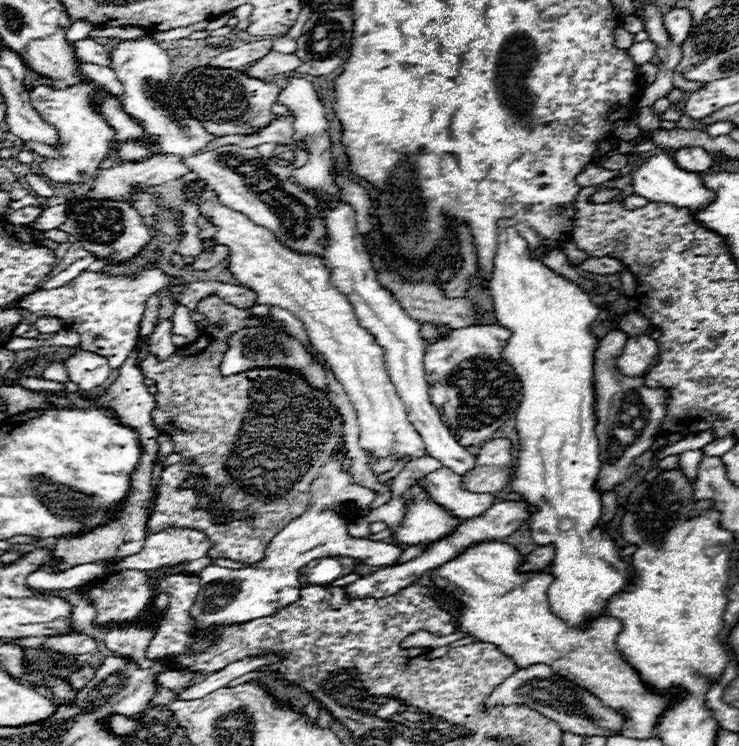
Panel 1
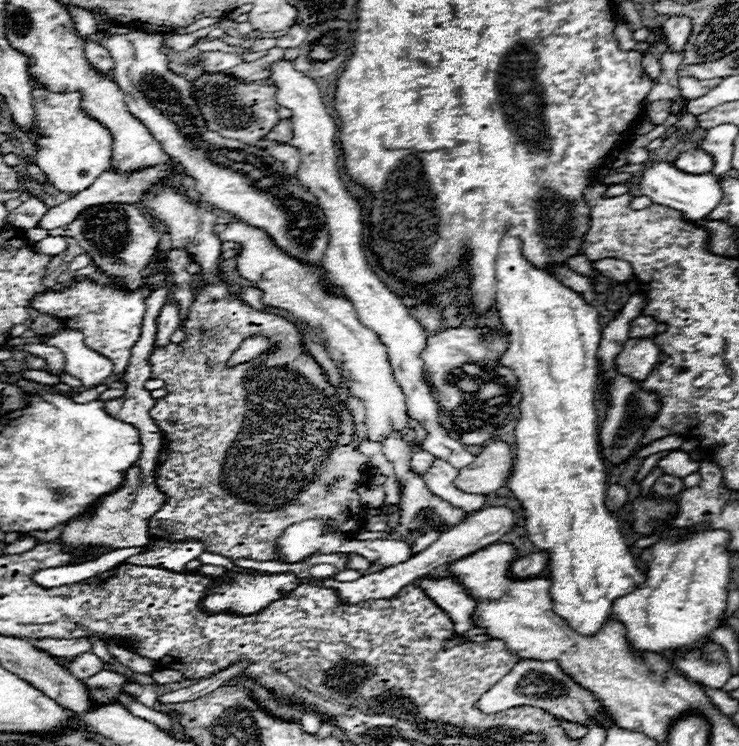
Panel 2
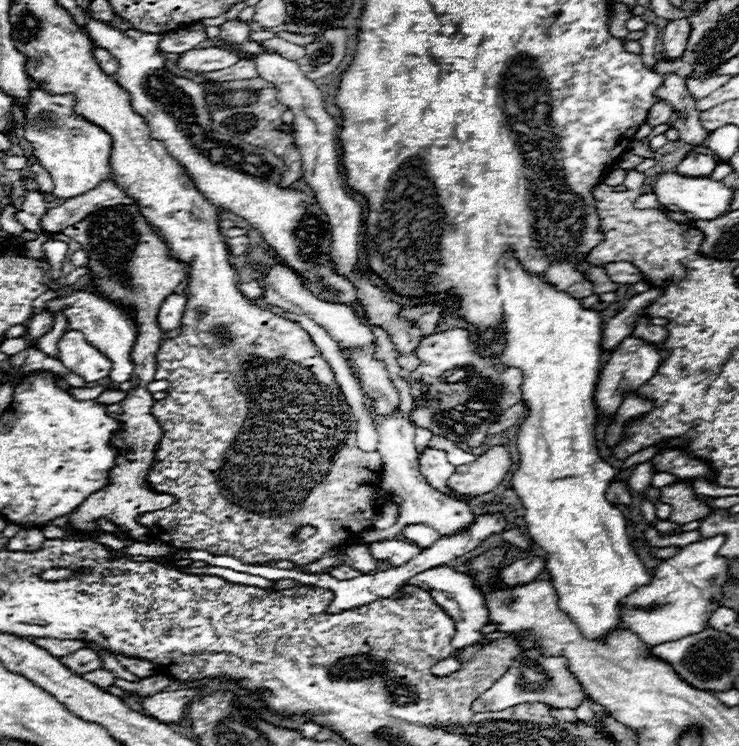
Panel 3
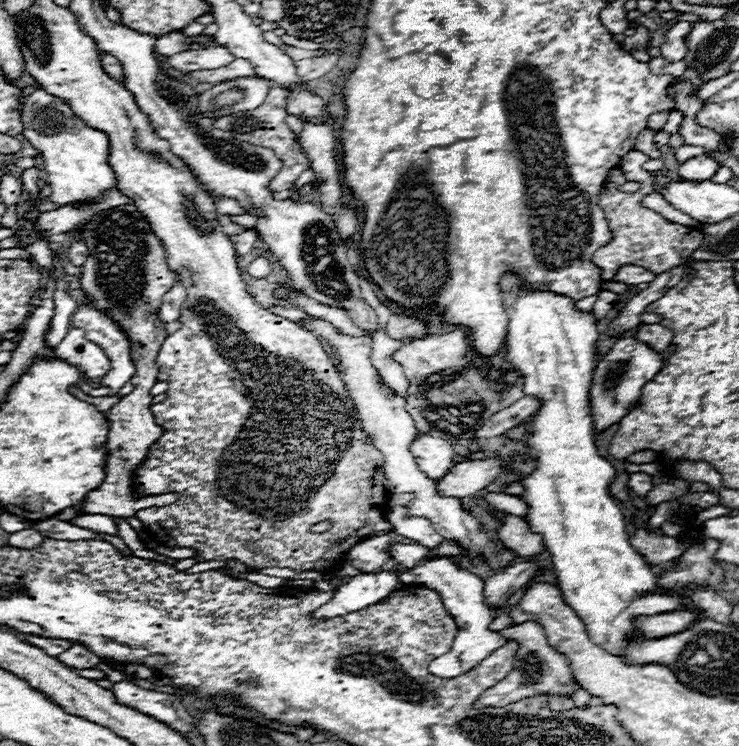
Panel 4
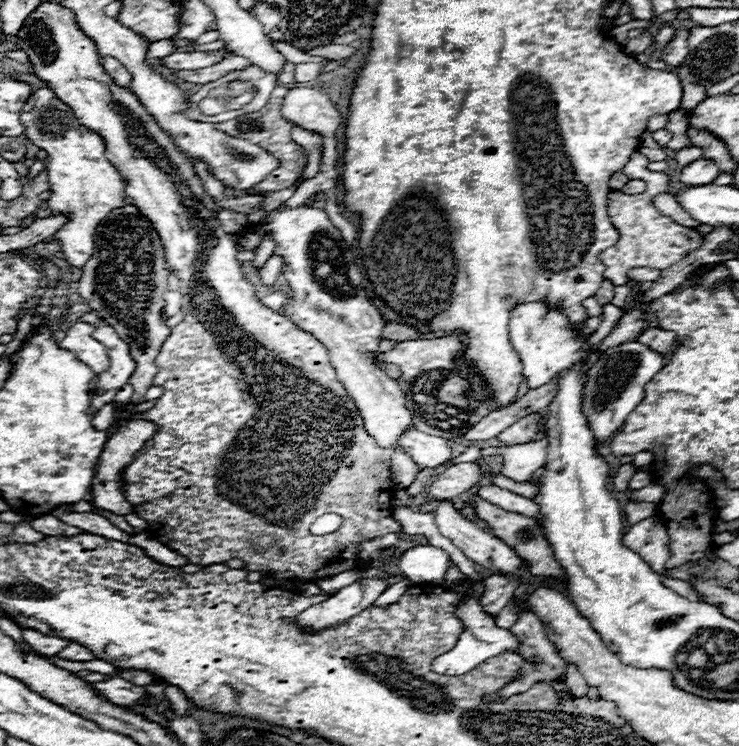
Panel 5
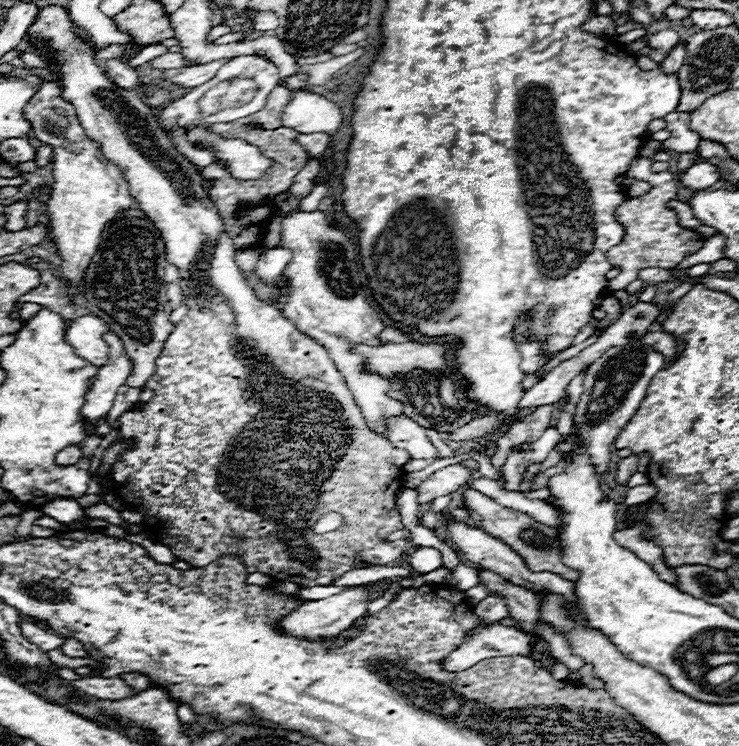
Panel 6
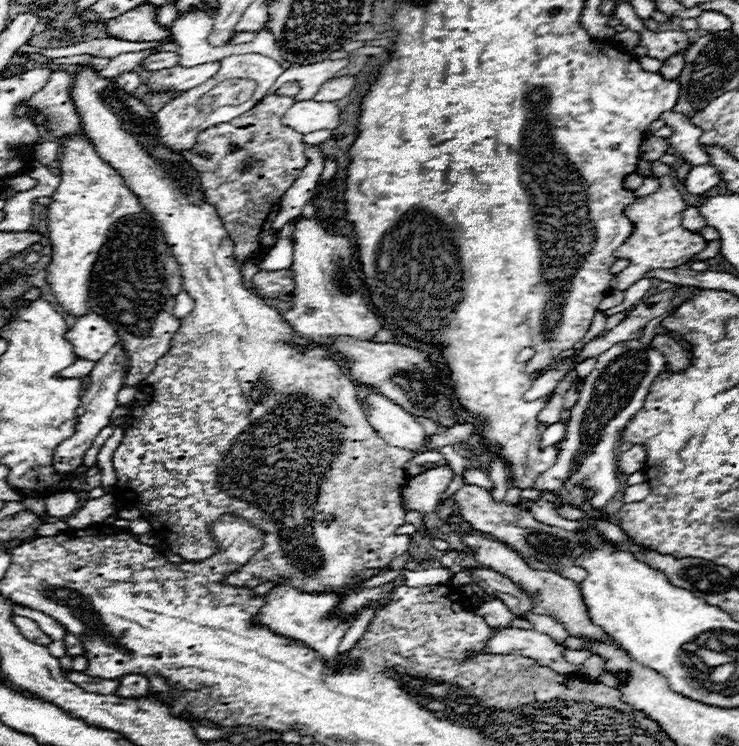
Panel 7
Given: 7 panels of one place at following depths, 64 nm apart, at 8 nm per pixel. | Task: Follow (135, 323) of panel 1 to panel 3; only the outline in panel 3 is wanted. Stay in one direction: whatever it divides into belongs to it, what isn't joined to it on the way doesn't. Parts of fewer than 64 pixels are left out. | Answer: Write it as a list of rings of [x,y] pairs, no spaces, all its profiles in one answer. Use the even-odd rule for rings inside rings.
[[[76,292],[76,294],[68,294],[68,296],[62,296],[62,298],[52,298],[46,308],[50,312],[56,312],[60,310],[64,304],[70,304],[70,308],[66,310],[66,316],[68,316],[68,328],[76,328],[76,330],[82,330],[86,340],[96,344],[96,348],[100,348],[100,352],[104,352],[104,356],[108,356],[112,360],[112,372],[108,374],[108,380],[112,384],[114,390],[120,390],[120,384],[130,380],[132,374],[134,374],[134,364],[130,360],[130,352],[132,352],[132,344],[134,344],[134,338],[136,338],[136,328],[134,328],[134,322],[128,318],[128,314],[110,304],[108,300],[92,294],[92,292]]]

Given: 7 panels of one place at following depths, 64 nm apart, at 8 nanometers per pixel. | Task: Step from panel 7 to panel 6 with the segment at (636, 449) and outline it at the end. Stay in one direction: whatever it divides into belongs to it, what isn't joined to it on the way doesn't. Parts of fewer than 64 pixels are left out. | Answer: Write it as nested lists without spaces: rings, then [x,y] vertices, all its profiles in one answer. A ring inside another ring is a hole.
[[[632,452],[628,458],[620,458],[618,460],[618,472],[616,472],[616,482],[618,484],[626,484],[628,482],[628,478],[638,468],[638,460],[640,460],[640,456],[636,452]]]

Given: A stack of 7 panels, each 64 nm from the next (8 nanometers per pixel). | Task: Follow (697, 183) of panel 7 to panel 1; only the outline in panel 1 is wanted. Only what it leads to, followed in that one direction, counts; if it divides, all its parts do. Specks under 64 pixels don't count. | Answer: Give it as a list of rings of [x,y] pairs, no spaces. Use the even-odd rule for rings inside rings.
[[[680,148],[674,154],[674,162],[688,172],[706,172],[714,166],[714,158],[704,148]]]

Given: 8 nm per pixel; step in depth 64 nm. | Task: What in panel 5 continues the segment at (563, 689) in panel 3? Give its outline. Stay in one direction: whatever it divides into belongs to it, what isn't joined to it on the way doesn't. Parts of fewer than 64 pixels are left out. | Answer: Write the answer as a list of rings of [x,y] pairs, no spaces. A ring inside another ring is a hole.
[[[526,598],[516,606],[518,620],[516,620],[516,624],[510,628],[512,634],[516,634],[518,640],[520,640],[520,644],[522,644],[520,650],[518,650],[518,654],[524,656],[524,660],[526,660],[526,664],[524,664],[524,668],[522,668],[524,678],[522,678],[522,680],[516,680],[516,682],[512,682],[512,684],[508,684],[508,686],[502,690],[502,696],[504,696],[504,698],[508,698],[508,696],[512,696],[512,694],[516,694],[516,692],[524,692],[524,690],[528,690],[536,680],[556,682],[556,678],[558,678],[558,680],[564,678],[564,668],[566,668],[564,658],[556,652],[554,644],[546,638],[544,624],[540,622],[540,618],[538,618],[532,610],[524,610],[524,608],[522,608],[524,602],[526,602]]]

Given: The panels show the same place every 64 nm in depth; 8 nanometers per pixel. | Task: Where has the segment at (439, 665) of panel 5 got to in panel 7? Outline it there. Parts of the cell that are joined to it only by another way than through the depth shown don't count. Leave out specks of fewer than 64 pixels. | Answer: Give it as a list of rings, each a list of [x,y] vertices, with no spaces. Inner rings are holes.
[[[496,630],[488,640],[488,650],[496,654],[522,654],[536,660],[542,666],[552,668],[558,674],[576,672],[578,666],[566,662],[566,646],[552,640],[548,634],[536,630]]]

